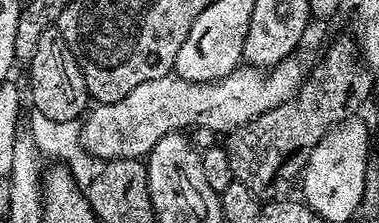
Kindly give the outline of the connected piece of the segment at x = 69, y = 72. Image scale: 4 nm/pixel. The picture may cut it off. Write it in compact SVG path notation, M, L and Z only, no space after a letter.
M57 27L44 30L39 44L36 45L36 54L28 62L30 68L30 100L33 111L44 114L44 118L52 118L55 124L78 120L87 111L91 103L88 90L84 86L84 74L80 70L74 52L64 42Z

